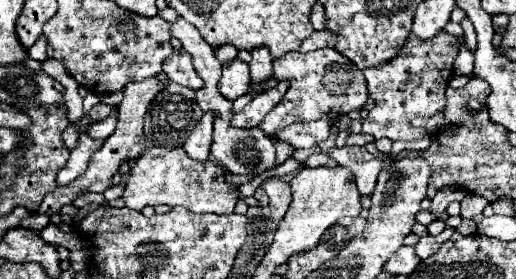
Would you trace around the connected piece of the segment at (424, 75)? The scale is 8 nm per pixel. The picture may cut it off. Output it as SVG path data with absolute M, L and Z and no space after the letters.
M446 30L438 32L430 40L418 40L408 36L408 42L396 60L364 70L368 80L368 94L376 102L376 108L368 112L364 120L364 134L378 138L390 138L392 142L414 142L426 136L426 122L446 106L445 91L452 77L452 64L458 52L458 42Z

